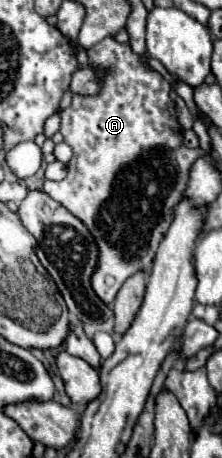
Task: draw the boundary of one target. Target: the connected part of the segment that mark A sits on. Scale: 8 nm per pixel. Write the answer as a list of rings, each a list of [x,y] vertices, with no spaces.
[[[106,37],[98,45],[88,49],[90,65],[100,69],[100,93],[98,95],[74,95],[72,105],[62,111],[60,133],[72,147],[74,155],[68,163],[68,175],[64,181],[44,181],[44,191],[64,205],[72,215],[82,219],[94,235],[100,249],[98,273],[92,277],[92,287],[108,305],[114,301],[120,285],[136,271],[150,271],[158,243],[172,223],[172,207],[182,199],[190,165],[202,155],[202,149],[188,149],[182,145],[182,125],[170,99],[172,85],[152,67],[142,63],[128,45],[116,43]]]

